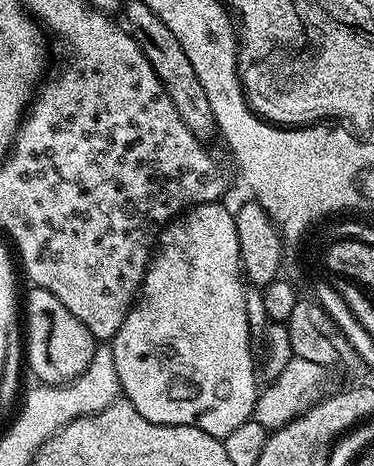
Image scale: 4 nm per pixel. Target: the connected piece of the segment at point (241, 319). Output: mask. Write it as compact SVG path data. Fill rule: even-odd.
M219 201L193 206L161 230L136 301L122 320L122 328L110 339L123 397L146 420L193 426L221 440L253 417L258 395L258 362L252 359L254 333L246 320L246 282L240 268L236 215L224 205Z

